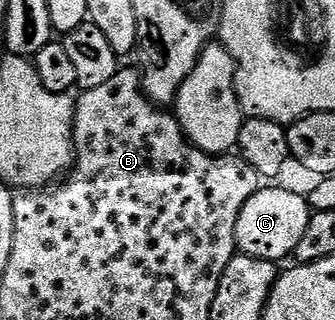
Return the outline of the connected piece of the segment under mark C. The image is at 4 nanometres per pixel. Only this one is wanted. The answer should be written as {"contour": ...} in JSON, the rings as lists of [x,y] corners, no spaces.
{"contour":[[[274,185],[262,186],[243,205],[237,222],[237,250],[256,259],[289,259],[307,230],[311,208],[308,198],[287,193]]]}

